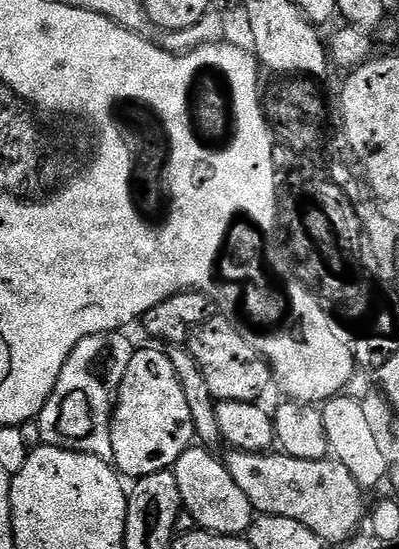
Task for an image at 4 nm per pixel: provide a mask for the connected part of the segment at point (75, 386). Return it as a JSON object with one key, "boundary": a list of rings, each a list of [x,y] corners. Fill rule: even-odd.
{"boundary":[[[116,331],[114,333],[102,333],[101,335],[89,335],[85,339],[81,339],[81,343],[77,343],[77,347],[73,347],[73,351],[69,355],[69,359],[65,363],[65,367],[61,367],[61,375],[57,379],[57,383],[53,387],[53,391],[49,395],[49,399],[45,403],[45,407],[39,412],[37,418],[37,426],[39,425],[38,440],[45,445],[52,445],[53,447],[61,447],[69,451],[77,451],[85,455],[93,455],[99,457],[102,461],[114,462],[113,455],[113,435],[111,434],[111,417],[115,413],[115,396],[119,393],[121,387],[121,379],[125,379],[125,371],[129,371],[129,359],[133,359],[136,346],[133,341],[126,337],[123,331]]]}

